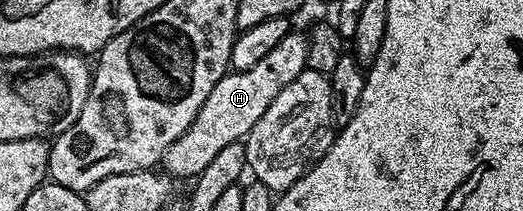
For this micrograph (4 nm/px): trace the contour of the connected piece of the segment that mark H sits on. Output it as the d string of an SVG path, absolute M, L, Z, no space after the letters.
M288 33L284 40L280 40L280 44L276 44L276 48L272 48L272 52L268 52L268 56L264 56L264 60L252 64L252 68L226 73L216 88L208 92L208 100L204 100L200 112L196 112L196 120L192 120L188 132L184 132L184 136L180 136L180 140L168 148L164 159L165 173L178 180L197 179L198 174L204 172L208 164L212 164L213 158L222 149L228 148L228 144L242 142L256 120L268 112L268 104L272 104L272 100L276 100L276 96L280 96L280 92L288 88L288 84L292 84L292 80L296 80L296 76L300 76L306 69L306 40L305 33Z

